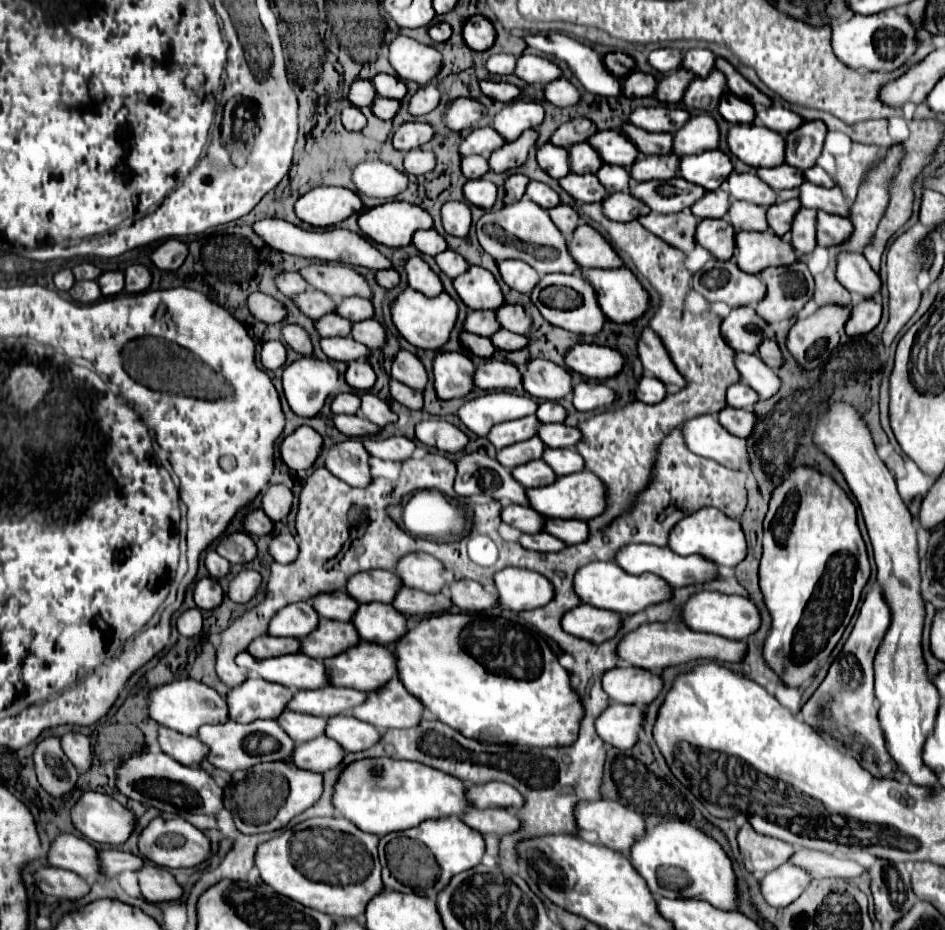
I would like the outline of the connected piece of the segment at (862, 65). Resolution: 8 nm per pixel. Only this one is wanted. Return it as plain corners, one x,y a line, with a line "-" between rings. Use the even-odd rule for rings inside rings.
885,10
871,16
853,14
853,18
849,18
847,22
833,22
831,28
833,28
833,52
843,64
851,66
853,70
893,72
913,58
919,44
911,18
899,14
897,10

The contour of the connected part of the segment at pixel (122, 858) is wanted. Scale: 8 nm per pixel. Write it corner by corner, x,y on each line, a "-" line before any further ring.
101,850
101,866
105,868
105,876
111,878
111,876
119,876
121,872
129,870
129,872
137,872
137,868
145,866
145,860
135,856
135,854
129,854
129,852
121,852
121,850

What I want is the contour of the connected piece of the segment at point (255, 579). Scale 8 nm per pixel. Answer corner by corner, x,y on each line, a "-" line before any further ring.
243,570
233,576
229,584
229,598
239,604
247,604
261,586
261,574
255,570

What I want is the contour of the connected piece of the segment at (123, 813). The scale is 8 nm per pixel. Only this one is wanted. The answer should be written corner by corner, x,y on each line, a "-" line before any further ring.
85,792
71,812
75,828
91,842
119,846
133,834
137,816
115,798

